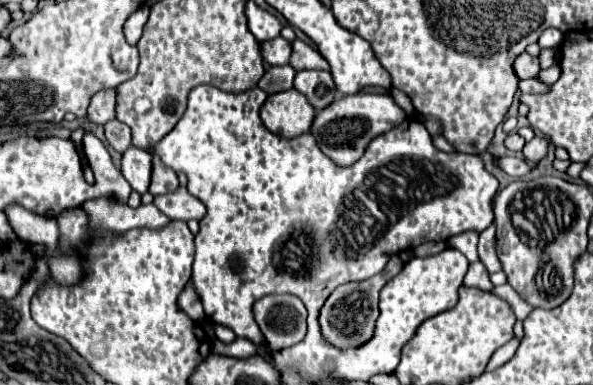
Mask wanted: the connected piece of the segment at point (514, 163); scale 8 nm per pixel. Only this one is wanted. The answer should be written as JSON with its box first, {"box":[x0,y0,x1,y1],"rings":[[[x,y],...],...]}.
{"box":[502,157,532,177],"rings":[[[502,157],[502,171],[506,171],[512,177],[524,177],[532,171],[532,167],[522,157]]]}

